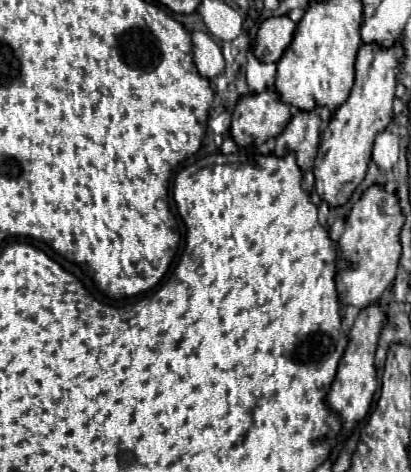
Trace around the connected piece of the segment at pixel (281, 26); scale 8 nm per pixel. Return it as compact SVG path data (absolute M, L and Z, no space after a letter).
M289 16L267 18L257 32L255 56L261 62L277 62L293 40L297 24Z

